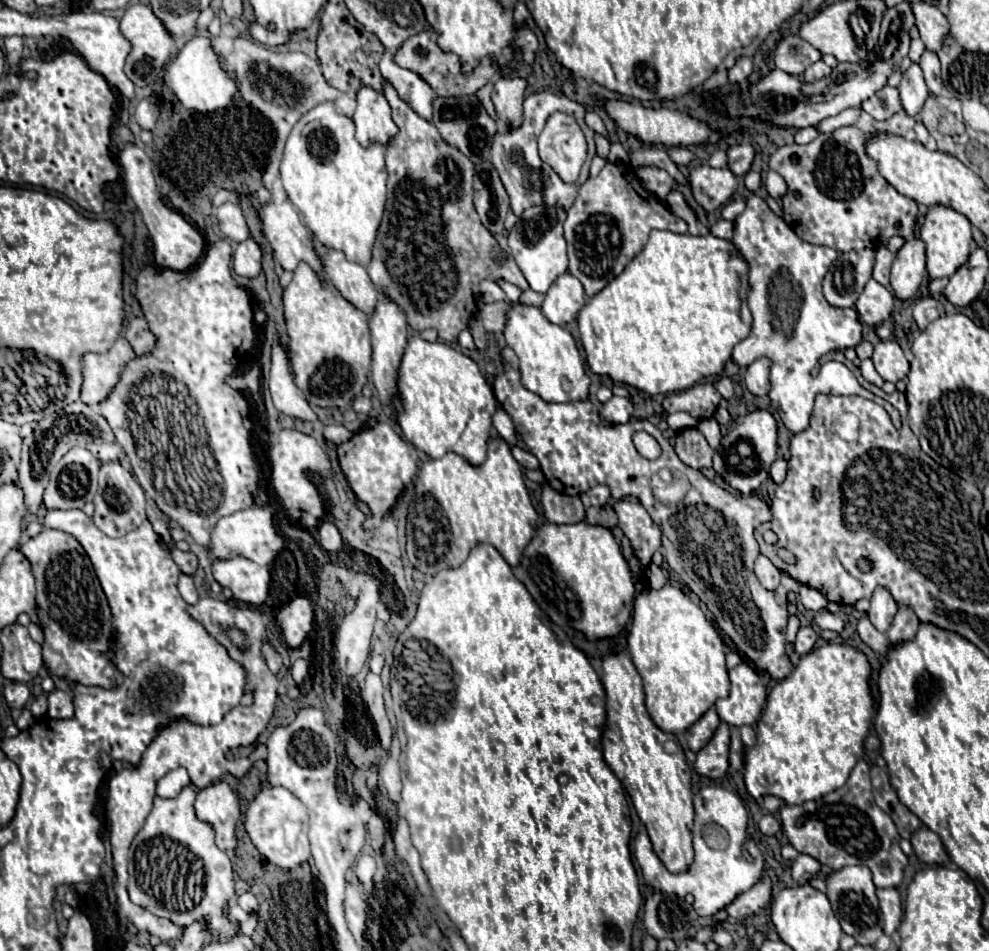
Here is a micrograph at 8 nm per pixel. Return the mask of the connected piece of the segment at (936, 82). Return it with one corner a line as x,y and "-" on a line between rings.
924,52
920,62
918,62
924,70
924,80
928,84
928,90
938,96
940,90
942,90
942,78
940,78
940,62
938,62
938,56
934,52

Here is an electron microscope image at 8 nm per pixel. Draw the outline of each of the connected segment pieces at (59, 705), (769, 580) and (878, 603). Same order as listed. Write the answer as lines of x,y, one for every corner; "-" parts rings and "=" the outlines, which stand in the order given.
56,688
46,696
48,696
48,716
50,718
72,718
74,704
72,704
70,694
=
762,554
756,558
754,574
758,576
760,584
762,584
766,590
776,590
778,584
780,584
780,570
778,570
766,556
762,556
=
878,588
870,600
870,610
868,610
868,618
870,618
872,626
878,632
886,632
896,616
896,612
898,612
898,606
892,600
892,596
888,592
884,592
884,588

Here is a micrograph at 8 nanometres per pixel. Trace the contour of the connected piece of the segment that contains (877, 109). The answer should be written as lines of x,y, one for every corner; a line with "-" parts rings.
884,86
880,92
876,92
872,98
864,100
862,110
868,112
872,118
876,120
886,120
890,116
894,116
896,112
902,110
900,104
900,96
898,96
898,88
892,86

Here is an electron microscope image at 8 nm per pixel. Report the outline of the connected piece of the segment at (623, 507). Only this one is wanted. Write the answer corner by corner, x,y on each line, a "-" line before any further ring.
618,500
612,508
618,514
620,528
630,540
636,558
644,566
648,566
652,560
652,554
660,548
658,524
654,524
650,514
636,500

